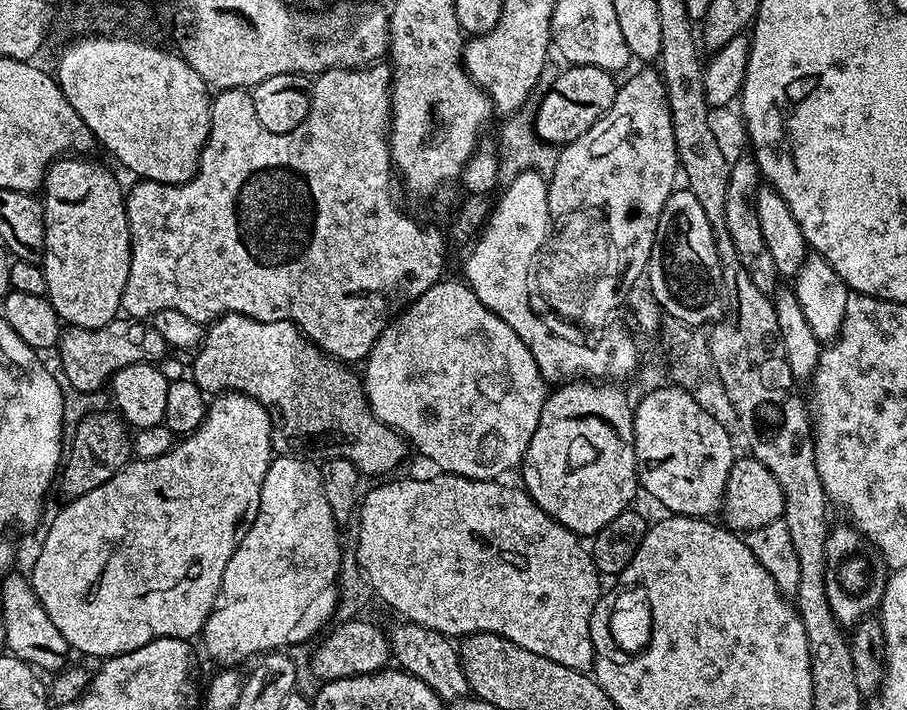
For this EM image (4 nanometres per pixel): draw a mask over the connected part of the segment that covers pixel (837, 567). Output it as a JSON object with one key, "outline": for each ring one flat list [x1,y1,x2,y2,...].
{"outline":[[847,523,840,524,829,531,826,538,826,598,830,598,830,610,834,610,834,618,842,626,855,626,866,616,873,615,882,602,882,594,886,590,889,567,884,563,880,552,863,534]]}

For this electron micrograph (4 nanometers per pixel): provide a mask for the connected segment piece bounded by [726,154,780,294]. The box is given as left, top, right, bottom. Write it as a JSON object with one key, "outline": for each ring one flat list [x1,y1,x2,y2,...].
{"outline":[[743,154,731,166,731,178,728,180,726,202,726,226,730,232,731,241,738,250,740,261,746,266,747,272,752,277,754,284,763,292,772,293,776,290,780,275,774,266,774,258,771,257,769,248,765,244,762,230,758,226,758,218,755,207,756,193,758,193,762,177,755,157]]}

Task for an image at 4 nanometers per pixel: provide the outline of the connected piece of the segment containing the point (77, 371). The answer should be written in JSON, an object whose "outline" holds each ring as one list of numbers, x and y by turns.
{"outline":[[117,318,97,328,65,327,58,345,59,352,66,384,68,379,69,386,80,392,96,392,103,384,105,387,118,370,131,364,156,364,164,355,169,355,170,349,151,323,140,318]]}

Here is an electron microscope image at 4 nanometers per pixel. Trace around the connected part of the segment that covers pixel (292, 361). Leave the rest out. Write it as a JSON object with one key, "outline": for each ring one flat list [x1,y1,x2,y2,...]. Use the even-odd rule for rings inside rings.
{"outline":[[227,312,211,321,203,333,199,348,195,349,190,379,206,394,241,392,254,398,268,412,272,420,272,451,282,456,302,456,313,462,346,458,354,462,365,477,384,478,404,460,410,445,399,432,386,426,372,413,364,382,341,362,321,350,300,331,299,324,290,320,262,322,237,312]]}

